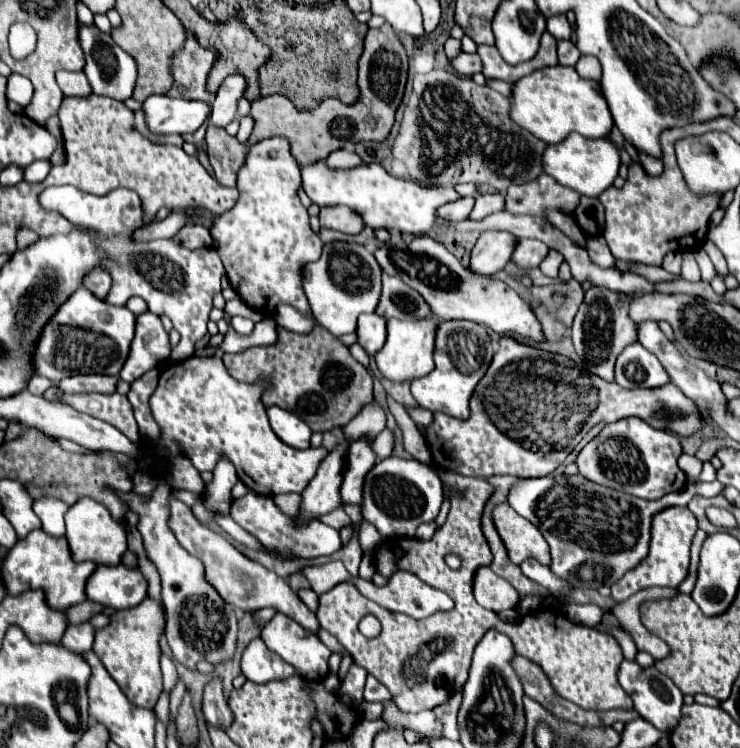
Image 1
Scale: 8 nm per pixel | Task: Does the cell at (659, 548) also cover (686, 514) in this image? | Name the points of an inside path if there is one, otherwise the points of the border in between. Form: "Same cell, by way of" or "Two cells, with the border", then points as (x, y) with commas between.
Same cell, by way of (661, 550), (668, 543), (672, 524)

